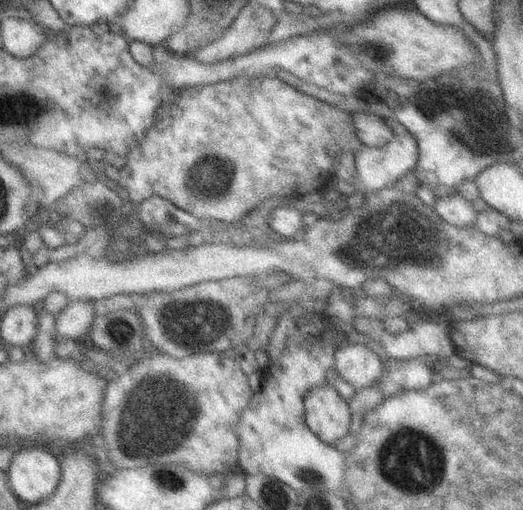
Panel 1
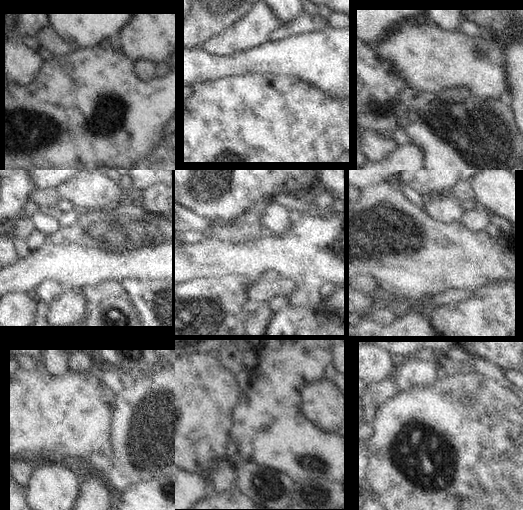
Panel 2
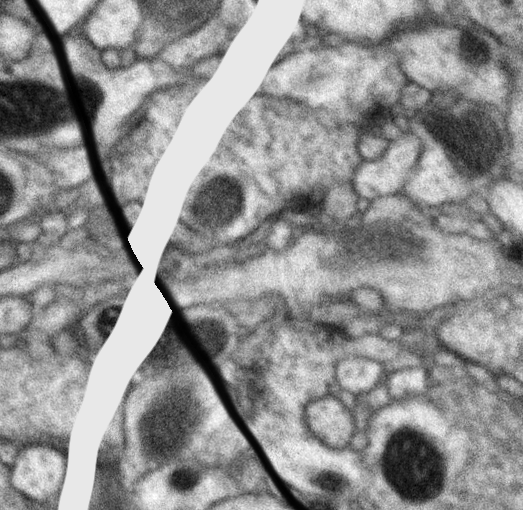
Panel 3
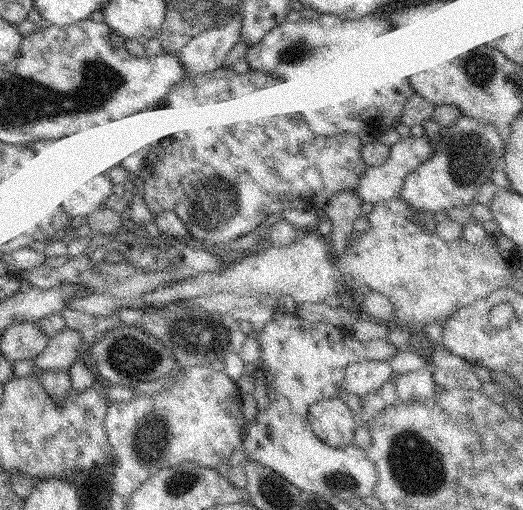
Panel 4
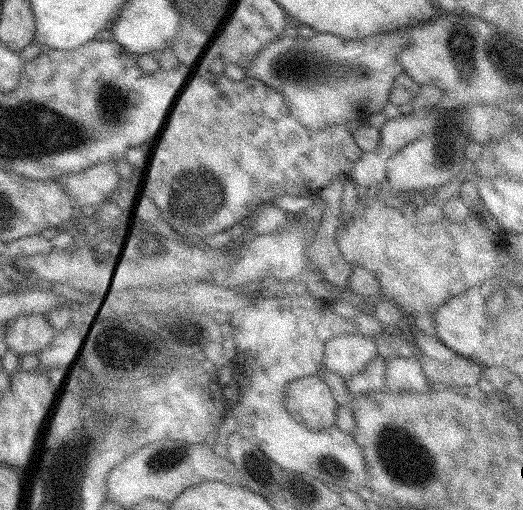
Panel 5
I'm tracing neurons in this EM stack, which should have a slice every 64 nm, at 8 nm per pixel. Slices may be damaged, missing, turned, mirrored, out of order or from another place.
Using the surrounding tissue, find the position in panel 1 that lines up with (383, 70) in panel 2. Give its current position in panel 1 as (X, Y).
(369, 56)

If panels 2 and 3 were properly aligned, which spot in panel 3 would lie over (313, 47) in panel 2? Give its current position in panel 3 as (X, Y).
(313, 67)

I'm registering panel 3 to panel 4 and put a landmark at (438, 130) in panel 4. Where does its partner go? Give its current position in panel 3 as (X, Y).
(435, 121)

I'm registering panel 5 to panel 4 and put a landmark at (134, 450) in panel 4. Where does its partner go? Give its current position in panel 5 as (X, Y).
(111, 432)

